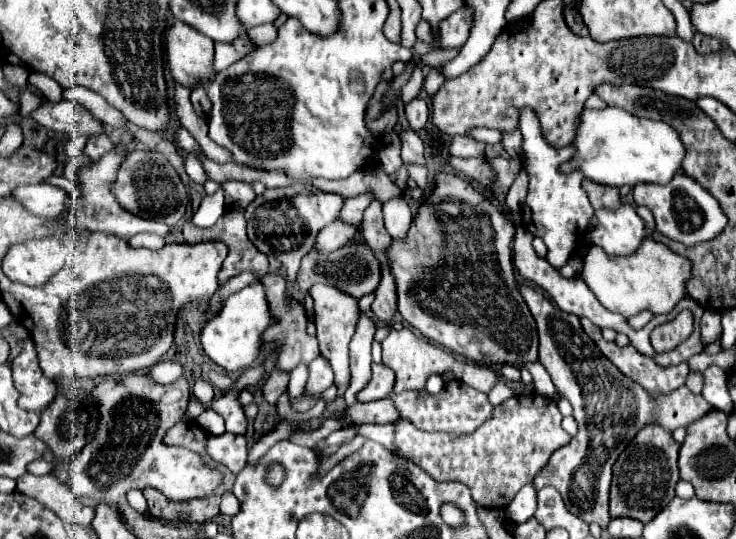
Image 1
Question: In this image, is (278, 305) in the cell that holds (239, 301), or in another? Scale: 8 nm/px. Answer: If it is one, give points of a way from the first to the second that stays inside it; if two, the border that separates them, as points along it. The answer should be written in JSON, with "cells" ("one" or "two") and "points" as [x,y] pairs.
{"cells":"two","points":[[260,280],[268,297],[270,310],[277,318],[277,323],[270,326],[264,332],[264,343]]}

